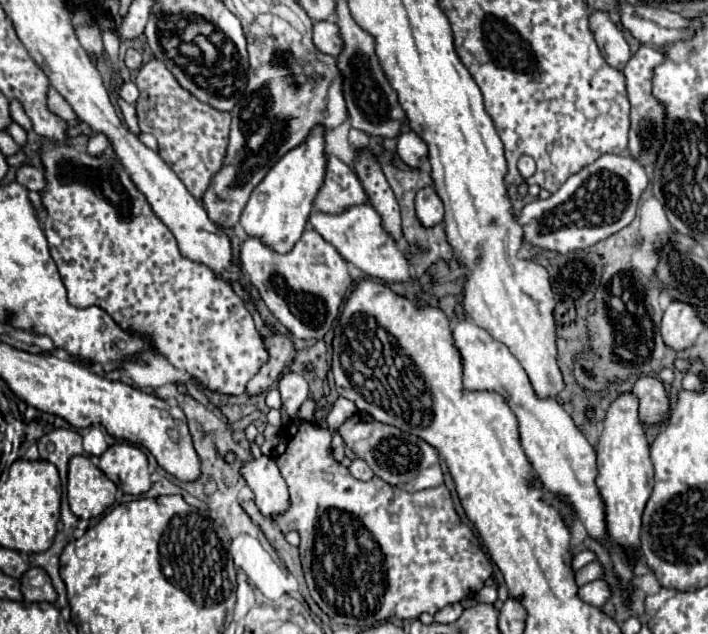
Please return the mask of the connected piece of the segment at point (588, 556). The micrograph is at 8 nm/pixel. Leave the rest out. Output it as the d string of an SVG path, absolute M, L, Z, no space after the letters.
M580 551L580 553L576 553L574 555L574 561L572 561L572 565L574 565L574 569L582 569L584 565L588 565L590 561L596 561L596 553L594 551Z

